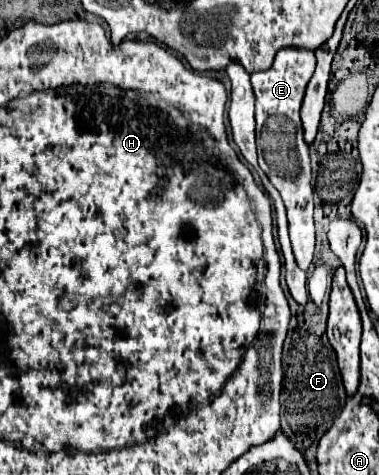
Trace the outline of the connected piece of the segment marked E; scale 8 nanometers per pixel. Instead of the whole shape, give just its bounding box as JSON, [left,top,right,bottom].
[252,49,316,271]

